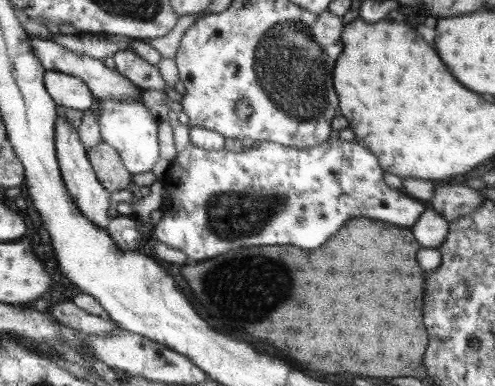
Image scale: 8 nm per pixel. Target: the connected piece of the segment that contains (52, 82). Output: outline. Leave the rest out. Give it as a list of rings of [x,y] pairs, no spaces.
[[[47,70],[44,80],[47,91],[51,93],[57,105],[72,110],[88,111],[96,103],[88,85],[76,76],[64,74],[62,71]]]

